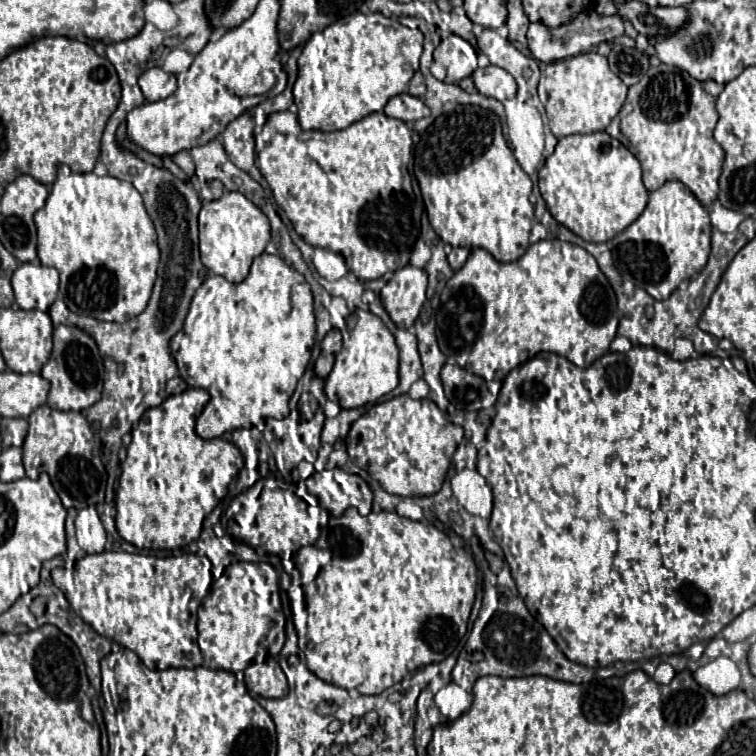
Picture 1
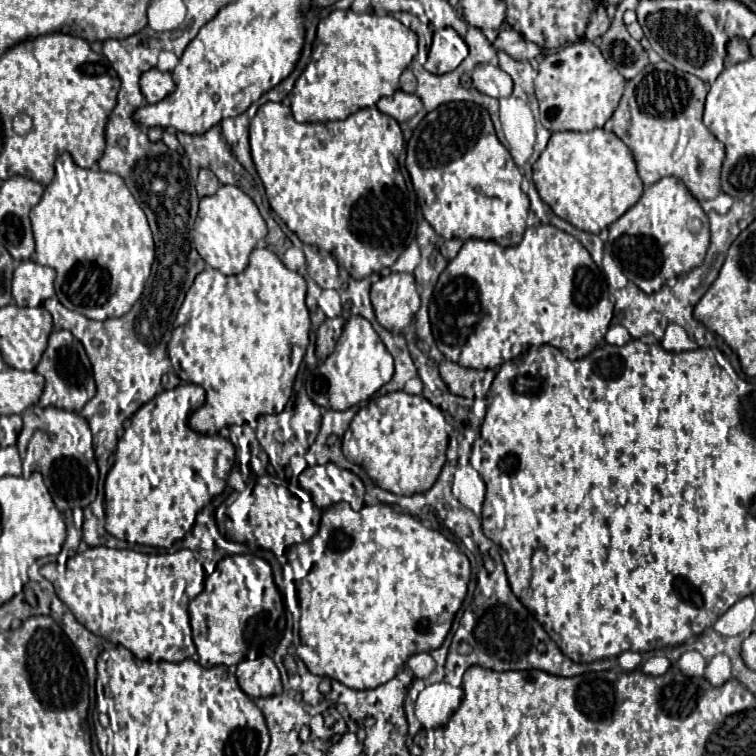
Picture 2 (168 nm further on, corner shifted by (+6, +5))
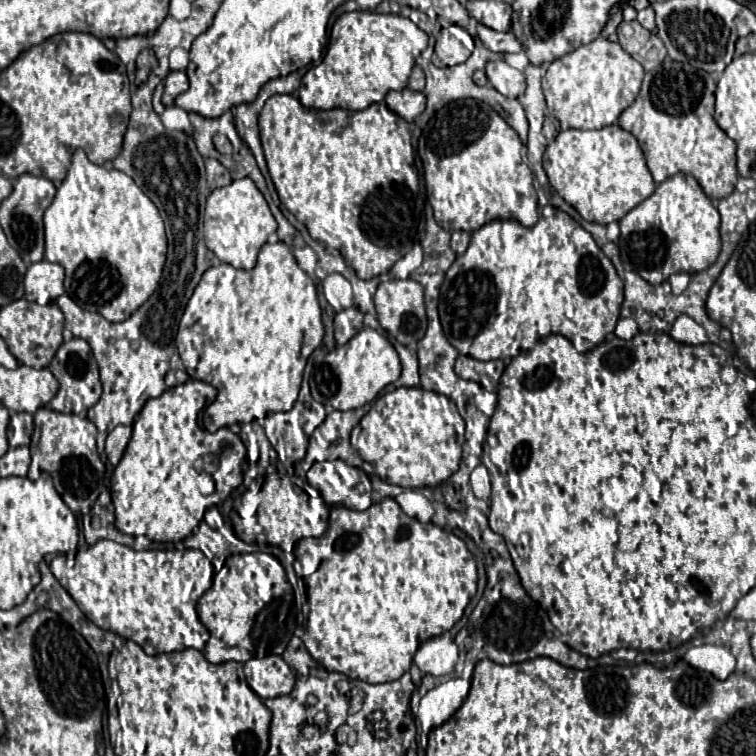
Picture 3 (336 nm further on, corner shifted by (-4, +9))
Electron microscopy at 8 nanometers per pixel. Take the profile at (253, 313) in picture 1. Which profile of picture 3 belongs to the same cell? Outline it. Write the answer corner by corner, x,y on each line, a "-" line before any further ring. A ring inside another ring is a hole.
276,242
276,244
264,244
260,248
260,254
258,254
258,264
252,268
252,270
236,270
232,268
230,264
220,264
220,266
212,266
204,272
202,280
198,282
186,310
184,310
184,316
180,320
180,326
178,326
178,334
176,334
176,348
178,348
178,354
182,358
182,364
186,368
186,372
190,374
190,378
196,378
196,380
202,380
202,382
208,382
212,384
216,390
218,390
218,396
216,400
206,408
204,412
204,428
208,432
216,432
218,428
224,428
224,426
232,426
232,424
244,424
244,422
252,422
252,420
262,420
268,412
284,412
284,410
290,410
298,398
298,390
300,390
300,382
302,382
302,372
304,372
304,366
306,366
306,360
308,356
312,354
314,348
320,346
324,338
324,324
322,324
322,310
320,310
320,304
318,304
318,294
316,294
316,284
314,280
298,266
292,250
284,244
284,242

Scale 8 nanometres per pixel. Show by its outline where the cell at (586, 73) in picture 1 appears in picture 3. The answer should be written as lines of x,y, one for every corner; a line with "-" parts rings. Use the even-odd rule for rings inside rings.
598,38
574,52
554,60
542,78
542,90
550,114
564,128
604,128
618,120
622,110
630,106
642,86
644,66
622,50
618,42

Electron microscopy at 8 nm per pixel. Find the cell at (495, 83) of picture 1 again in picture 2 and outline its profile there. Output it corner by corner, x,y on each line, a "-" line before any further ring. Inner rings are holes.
478,64
472,70
472,82
482,94
492,98
504,98
512,94
512,78
492,64

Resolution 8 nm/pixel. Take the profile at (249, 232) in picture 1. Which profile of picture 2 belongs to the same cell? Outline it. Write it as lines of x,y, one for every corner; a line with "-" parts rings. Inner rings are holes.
222,186
216,194
200,200
200,210
194,222
194,246
202,260
222,274
240,274
248,266
250,252
266,234
266,222
260,216
254,200
238,186

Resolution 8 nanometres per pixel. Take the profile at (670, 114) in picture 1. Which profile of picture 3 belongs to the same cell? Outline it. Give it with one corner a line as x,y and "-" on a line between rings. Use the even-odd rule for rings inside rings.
666,58
644,76
638,98
620,114
618,124
640,142
656,184
684,172
692,174
710,198
732,194
738,180
736,142
714,120
714,90
716,82
710,74

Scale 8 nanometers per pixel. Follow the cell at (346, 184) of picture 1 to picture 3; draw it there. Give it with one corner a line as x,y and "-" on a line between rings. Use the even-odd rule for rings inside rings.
276,94
276,96
266,100
266,104
259,114
258,126
261,144
264,146
264,156
266,156
266,162
268,162
268,170
270,170
272,182
276,186
276,192
278,192
282,204
308,228
308,232
314,240
326,244
328,248
338,250
344,256
344,260
356,270
358,278
370,280
374,276
388,272
396,260
400,260
408,250
412,250
412,246
418,242
418,226
422,222
424,200
420,198
418,174
414,172
414,150
412,150
412,144
410,144
408,122
402,120
398,114
394,114
384,102
370,104
366,110
358,110
358,112
348,112
348,110
342,110
342,108
332,108
332,110
310,108
308,110
306,106
300,104
300,100
296,96

